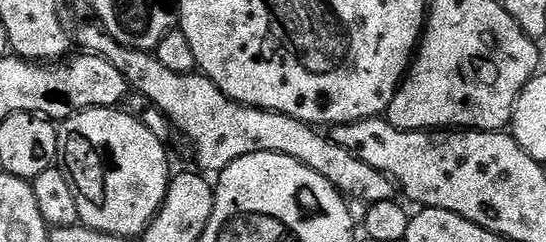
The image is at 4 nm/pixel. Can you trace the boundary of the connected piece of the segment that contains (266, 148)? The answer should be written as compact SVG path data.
M100 25L83 28L81 43L86 52L102 55L111 61L111 65L123 73L136 94L148 99L168 117L174 132L178 136L182 135L193 146L193 155L198 163L196 166L202 172L220 173L227 165L239 161L239 157L247 157L251 153L279 153L315 169L319 177L327 177L327 181L331 181L331 185L346 200L354 199L372 205L394 198L394 180L379 169L371 169L367 161L359 161L359 157L343 149L343 145L335 145L328 134L320 135L317 132L320 130L312 123L228 99L206 75L175 73L159 65L156 54L119 45L119 41L112 39Z

